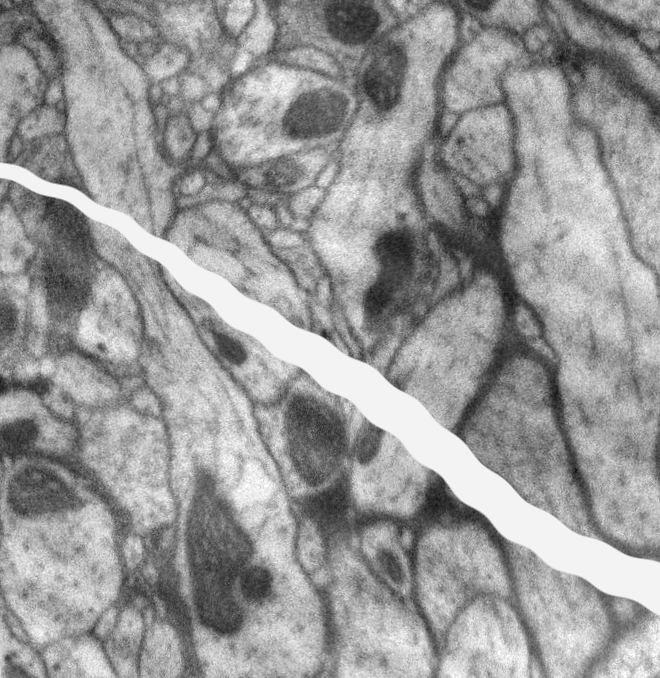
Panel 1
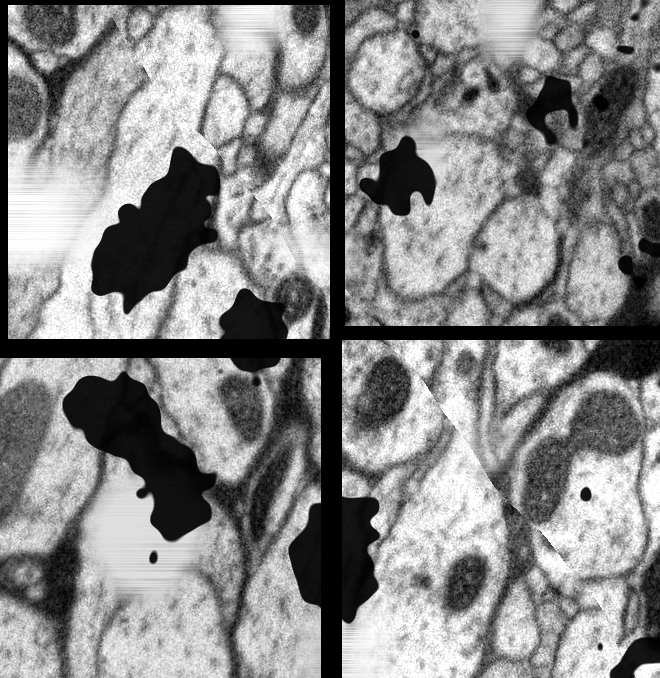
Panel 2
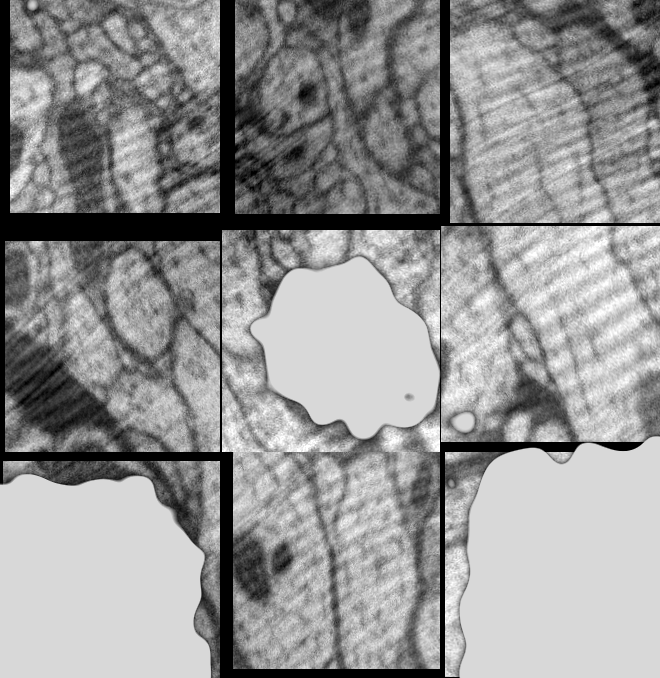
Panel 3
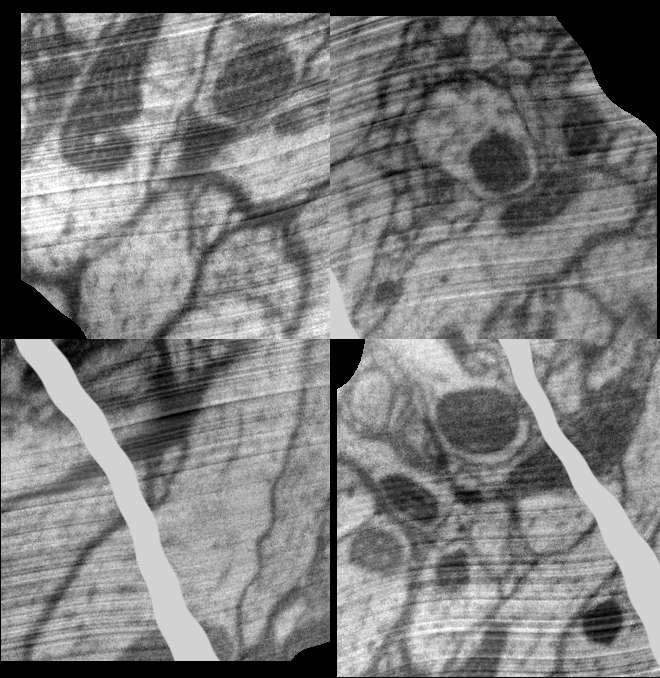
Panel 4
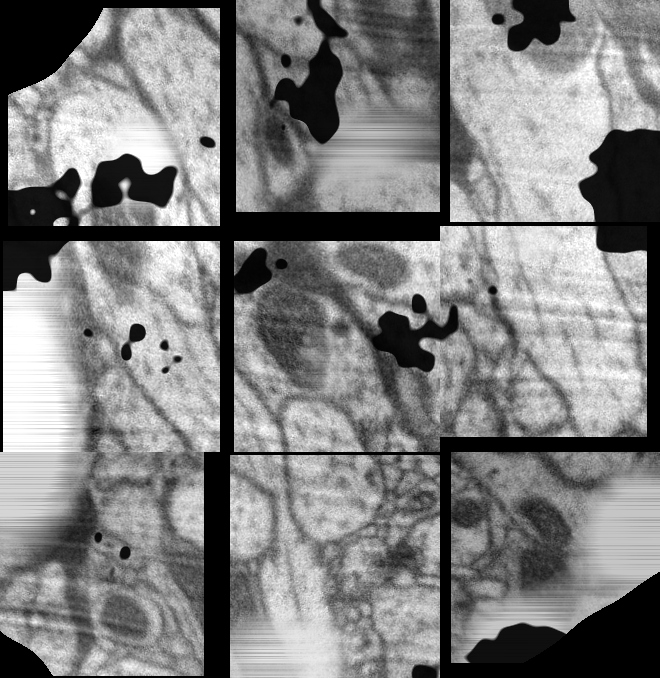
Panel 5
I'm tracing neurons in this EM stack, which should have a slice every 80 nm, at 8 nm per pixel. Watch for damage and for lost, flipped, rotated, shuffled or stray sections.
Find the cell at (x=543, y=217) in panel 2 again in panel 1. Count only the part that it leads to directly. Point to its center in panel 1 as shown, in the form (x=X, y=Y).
(x=110, y=325)

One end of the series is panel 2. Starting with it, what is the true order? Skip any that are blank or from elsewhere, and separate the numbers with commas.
2, 3, 5, 1, 4

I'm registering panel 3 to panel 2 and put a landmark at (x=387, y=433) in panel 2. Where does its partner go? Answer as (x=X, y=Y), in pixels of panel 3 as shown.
(x=304, y=423)

